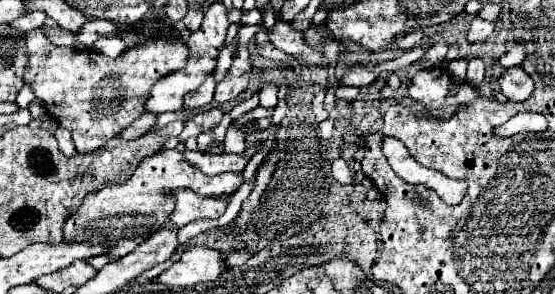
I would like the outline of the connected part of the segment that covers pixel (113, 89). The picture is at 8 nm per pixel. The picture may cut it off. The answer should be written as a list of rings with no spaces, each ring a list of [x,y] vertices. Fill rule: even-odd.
[[[32,29],[30,35],[26,33],[26,71],[24,81],[32,87],[34,95],[44,103],[46,111],[72,133],[74,145],[78,153],[92,153],[106,145],[108,139],[116,137],[122,129],[134,123],[146,107],[146,99],[154,87],[154,83],[186,65],[188,49],[186,41],[166,41],[166,39],[150,39],[138,43],[134,49],[128,49],[124,55],[112,59],[96,51],[88,49],[74,49],[74,47],[56,47],[52,45],[40,29]]]

